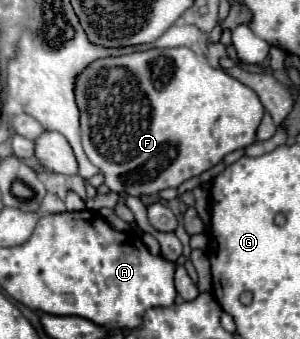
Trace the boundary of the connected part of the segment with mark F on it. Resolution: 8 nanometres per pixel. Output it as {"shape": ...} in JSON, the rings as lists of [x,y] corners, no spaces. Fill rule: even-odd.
{"shape":[[[178,46],[178,48],[150,48],[150,50],[140,50],[140,52],[132,52],[132,54],[124,54],[124,56],[108,56],[108,58],[98,58],[96,62],[88,64],[78,76],[76,76],[76,84],[74,84],[74,92],[76,92],[76,104],[80,108],[80,126],[82,126],[82,144],[84,144],[84,152],[88,154],[90,162],[102,170],[104,174],[104,184],[110,188],[110,192],[116,194],[128,194],[128,196],[150,196],[150,194],[158,194],[166,188],[178,188],[182,182],[186,182],[188,178],[194,178],[206,170],[210,170],[212,166],[216,166],[226,154],[246,148],[256,140],[256,128],[264,116],[264,106],[260,102],[260,98],[256,96],[254,90],[250,90],[248,86],[240,84],[238,80],[234,80],[232,76],[228,76],[224,70],[220,68],[212,68],[204,58],[196,56],[190,48],[186,46]]]}

